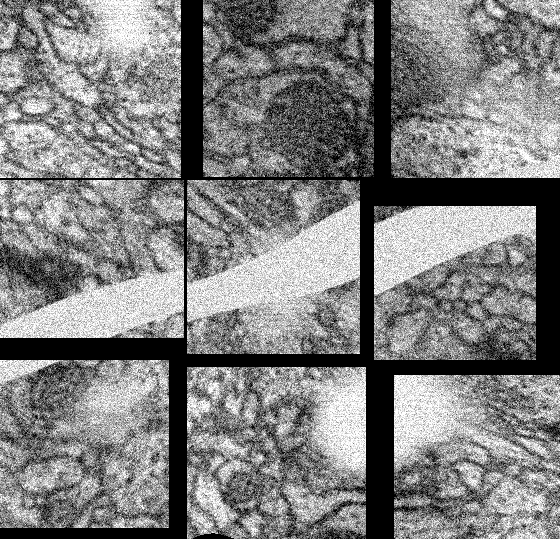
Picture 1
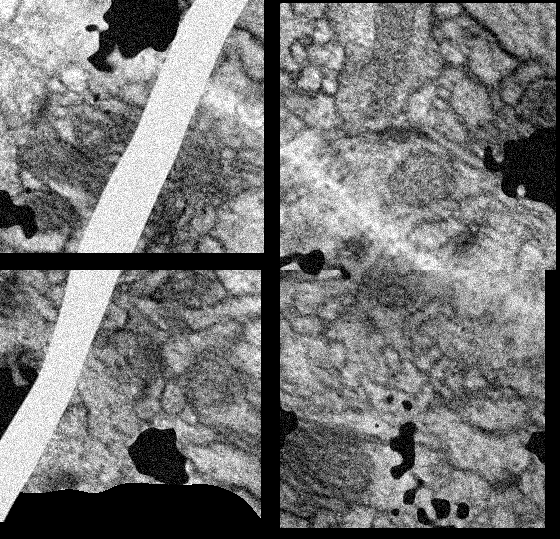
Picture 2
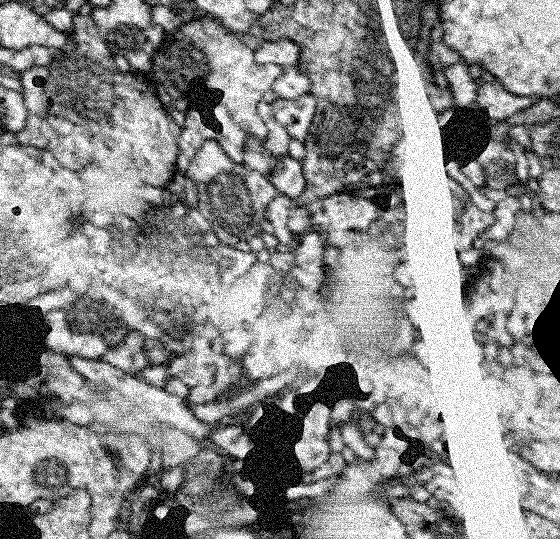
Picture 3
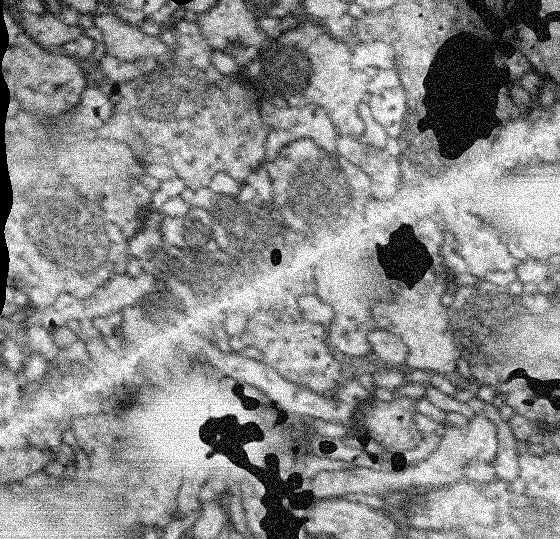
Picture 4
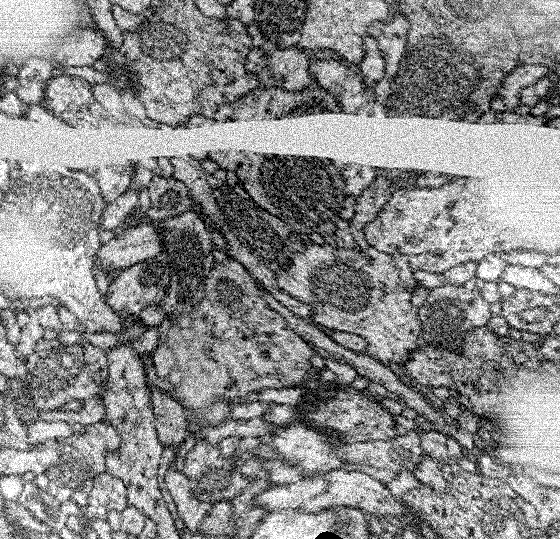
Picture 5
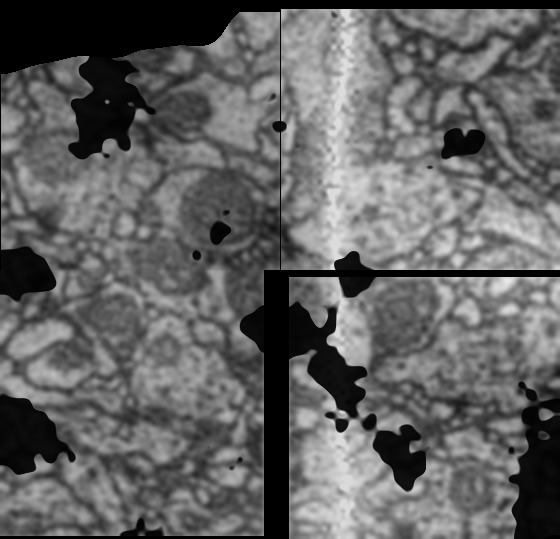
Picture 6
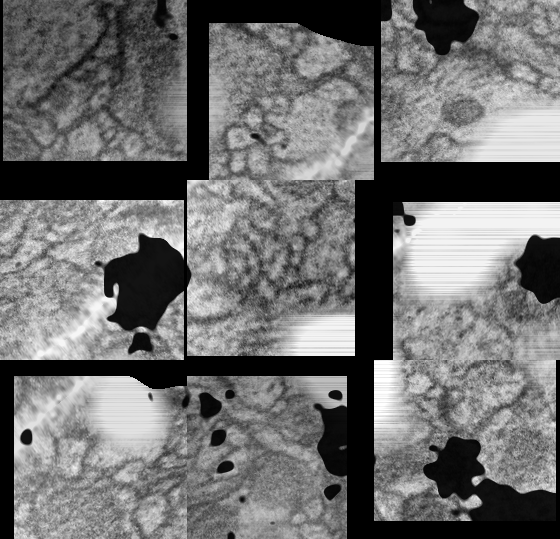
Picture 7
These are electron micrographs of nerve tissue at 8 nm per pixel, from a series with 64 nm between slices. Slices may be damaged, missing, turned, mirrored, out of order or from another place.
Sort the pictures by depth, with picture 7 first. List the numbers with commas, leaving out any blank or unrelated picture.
7, 2, 3, 4, 6, 5, 1

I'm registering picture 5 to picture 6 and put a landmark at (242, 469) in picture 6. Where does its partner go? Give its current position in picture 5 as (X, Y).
(286, 423)

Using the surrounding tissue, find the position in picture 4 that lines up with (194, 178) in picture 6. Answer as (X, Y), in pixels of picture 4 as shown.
(301, 154)

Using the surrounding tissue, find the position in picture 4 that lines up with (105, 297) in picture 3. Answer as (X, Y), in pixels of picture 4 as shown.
(163, 287)

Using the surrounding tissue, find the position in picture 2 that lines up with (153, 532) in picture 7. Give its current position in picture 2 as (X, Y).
(3, 16)

